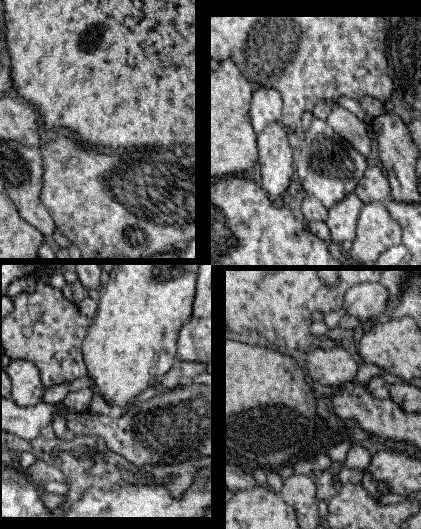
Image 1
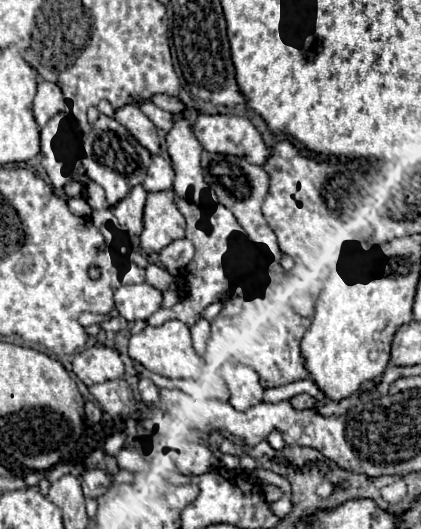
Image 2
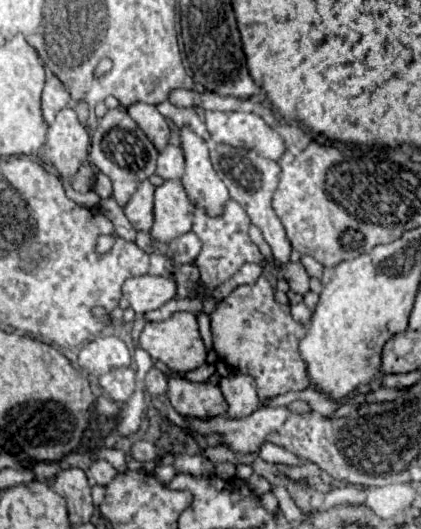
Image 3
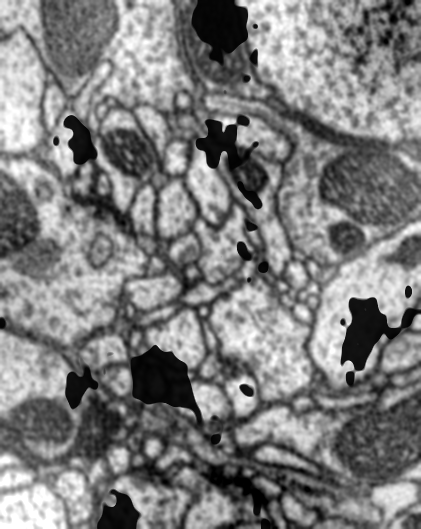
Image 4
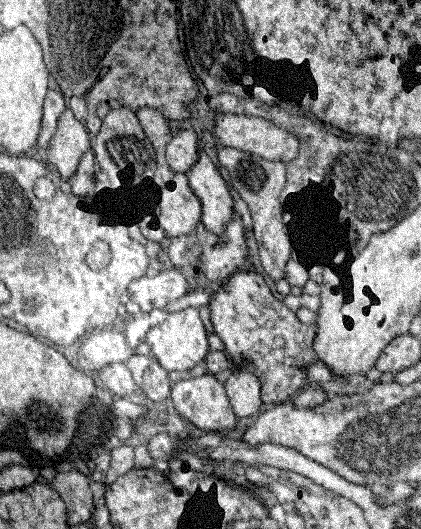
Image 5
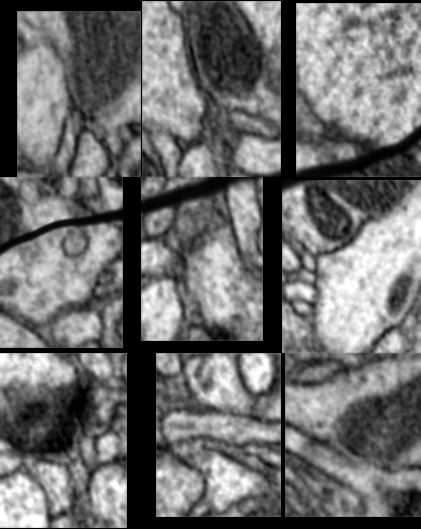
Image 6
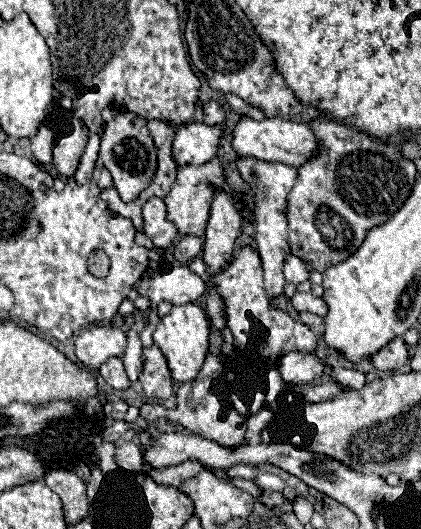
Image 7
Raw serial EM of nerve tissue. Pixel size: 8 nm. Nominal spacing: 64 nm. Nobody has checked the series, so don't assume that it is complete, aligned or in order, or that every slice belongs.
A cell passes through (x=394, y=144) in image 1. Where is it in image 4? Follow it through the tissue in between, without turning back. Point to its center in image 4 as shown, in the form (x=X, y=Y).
(x=212, y=195)

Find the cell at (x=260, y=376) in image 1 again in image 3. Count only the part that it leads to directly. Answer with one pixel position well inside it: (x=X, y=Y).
(x=28, y=388)

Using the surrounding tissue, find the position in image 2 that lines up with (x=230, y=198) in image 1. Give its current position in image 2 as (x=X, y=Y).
(x=13, y=189)

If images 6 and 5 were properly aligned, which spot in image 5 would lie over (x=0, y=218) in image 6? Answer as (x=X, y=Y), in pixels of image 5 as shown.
(x=14, y=216)

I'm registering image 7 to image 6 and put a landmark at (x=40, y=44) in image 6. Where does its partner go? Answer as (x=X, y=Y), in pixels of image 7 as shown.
(x=20, y=24)

